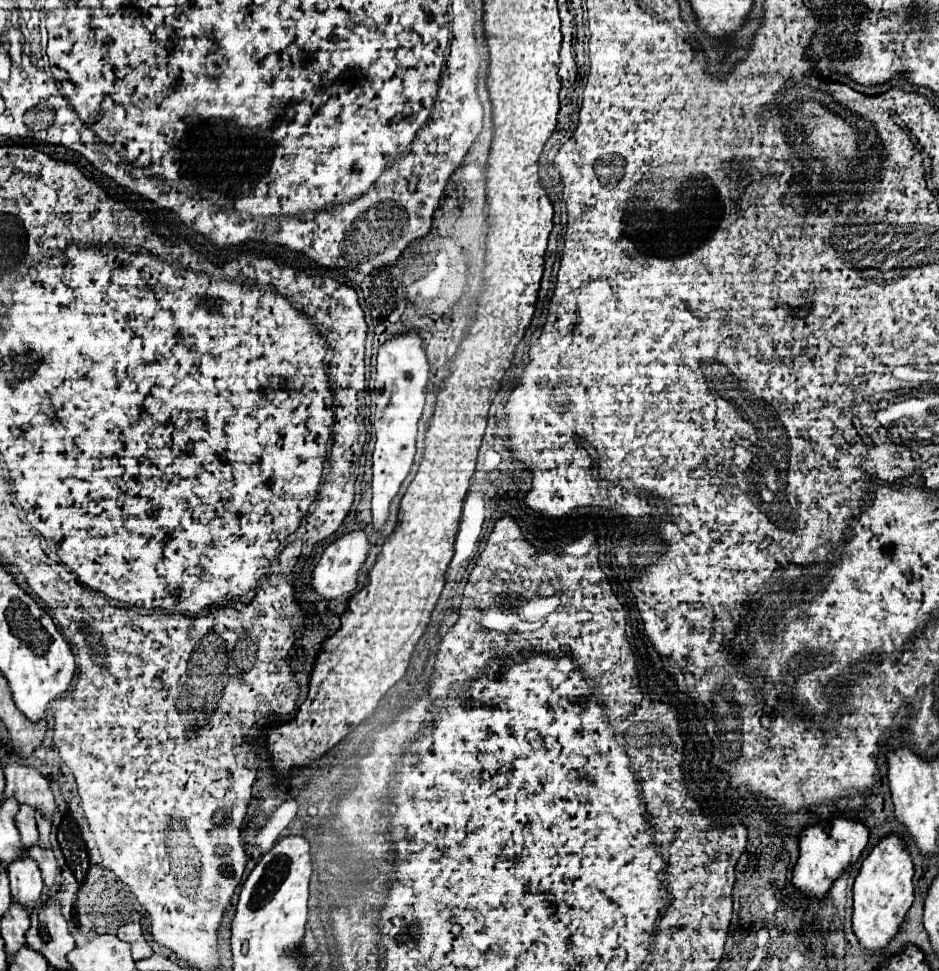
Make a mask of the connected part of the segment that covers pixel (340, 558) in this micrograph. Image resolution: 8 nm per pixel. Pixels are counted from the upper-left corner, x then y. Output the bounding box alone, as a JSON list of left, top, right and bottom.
[312,529,370,599]

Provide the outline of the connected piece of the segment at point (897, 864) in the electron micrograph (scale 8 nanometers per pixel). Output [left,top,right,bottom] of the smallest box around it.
[852,833,914,951]

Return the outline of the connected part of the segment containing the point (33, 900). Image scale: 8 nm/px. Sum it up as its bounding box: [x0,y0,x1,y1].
[8,847,42,907]

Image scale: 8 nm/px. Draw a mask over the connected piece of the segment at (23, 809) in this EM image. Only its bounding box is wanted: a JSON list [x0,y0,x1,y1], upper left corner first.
[16,805,38,847]

